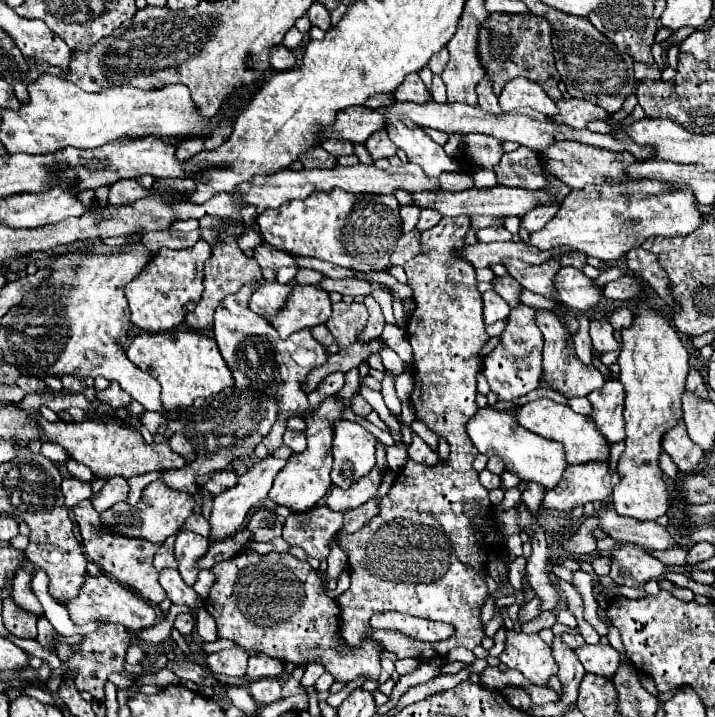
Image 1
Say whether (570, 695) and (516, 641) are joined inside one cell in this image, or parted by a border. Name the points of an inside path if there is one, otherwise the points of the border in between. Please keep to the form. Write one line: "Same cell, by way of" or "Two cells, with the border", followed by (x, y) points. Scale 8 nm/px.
Two cells, with the border (552, 647), (554, 660), (556, 660), (557, 667), (559, 667), (559, 672), (557, 676)

